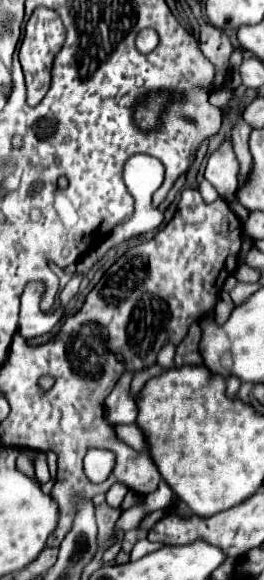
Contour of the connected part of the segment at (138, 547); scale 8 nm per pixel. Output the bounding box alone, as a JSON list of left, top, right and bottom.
[131,539,163,561]

